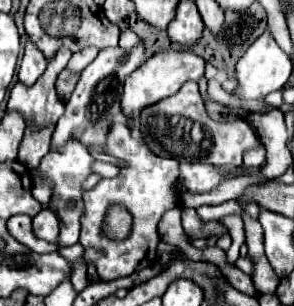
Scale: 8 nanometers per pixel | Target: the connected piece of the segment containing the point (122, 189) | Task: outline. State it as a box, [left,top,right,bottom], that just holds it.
[81,115,179,281]

